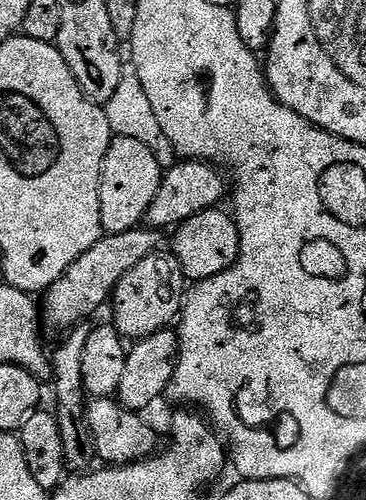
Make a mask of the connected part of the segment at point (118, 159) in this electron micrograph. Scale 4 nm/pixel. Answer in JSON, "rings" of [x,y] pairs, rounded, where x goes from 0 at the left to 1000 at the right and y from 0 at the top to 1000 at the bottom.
{"rings":[[[311,274],[281,318],[276,344],[276,454],[287,466],[333,466],[377,456],[396,440],[396,424],[413,414],[440,372],[445,340],[434,318],[372,278]]]}

